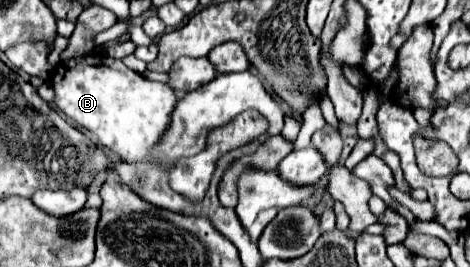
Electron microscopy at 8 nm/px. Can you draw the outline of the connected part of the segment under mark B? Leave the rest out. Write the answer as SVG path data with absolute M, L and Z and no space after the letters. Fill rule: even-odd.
M83 56L77 62L61 62L53 70L55 106L75 122L89 130L97 142L127 162L151 162L155 144L171 126L171 112L179 100L173 88L161 82L151 82L145 76L127 68L121 60L99 56Z

